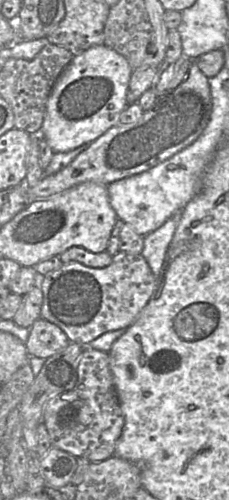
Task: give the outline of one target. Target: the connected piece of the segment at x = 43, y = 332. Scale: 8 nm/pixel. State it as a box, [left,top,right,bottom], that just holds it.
[25,318,70,359]

